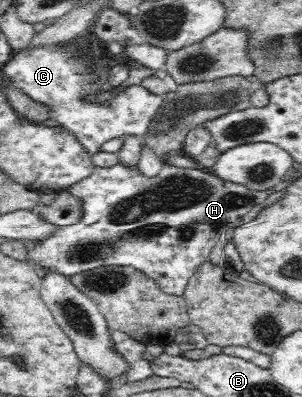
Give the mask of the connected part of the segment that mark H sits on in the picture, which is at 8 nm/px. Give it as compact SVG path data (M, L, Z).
M165 162L161 171L155 177L149 177L144 173L140 172L137 165L135 167L131 165L125 165L124 163L119 163L113 167L97 167L93 168L93 171L85 178L79 181L79 183L74 183L71 187L68 187L67 191L74 199L81 200L81 210L83 210L83 215L77 223L67 226L57 226L57 229L53 231L49 237L41 239L41 241L27 241L26 239L20 240L27 249L27 263L33 263L33 265L39 265L39 267L51 268L55 272L70 278L72 275L77 275L84 271L91 271L96 267L105 266L133 266L137 270L145 273L153 281L157 282L157 285L161 288L161 291L167 292L169 295L184 297L184 291L186 285L189 283L190 277L197 271L197 268L209 260L209 255L211 255L211 249L215 244L221 239L221 235L233 235L233 229L240 225L240 220L243 215L247 215L255 205L265 201L267 196L267 190L265 191L253 191L249 190L245 184L237 184L229 181L223 180L215 173L207 173L205 169L201 166L196 168L181 168L173 166L169 162Z

